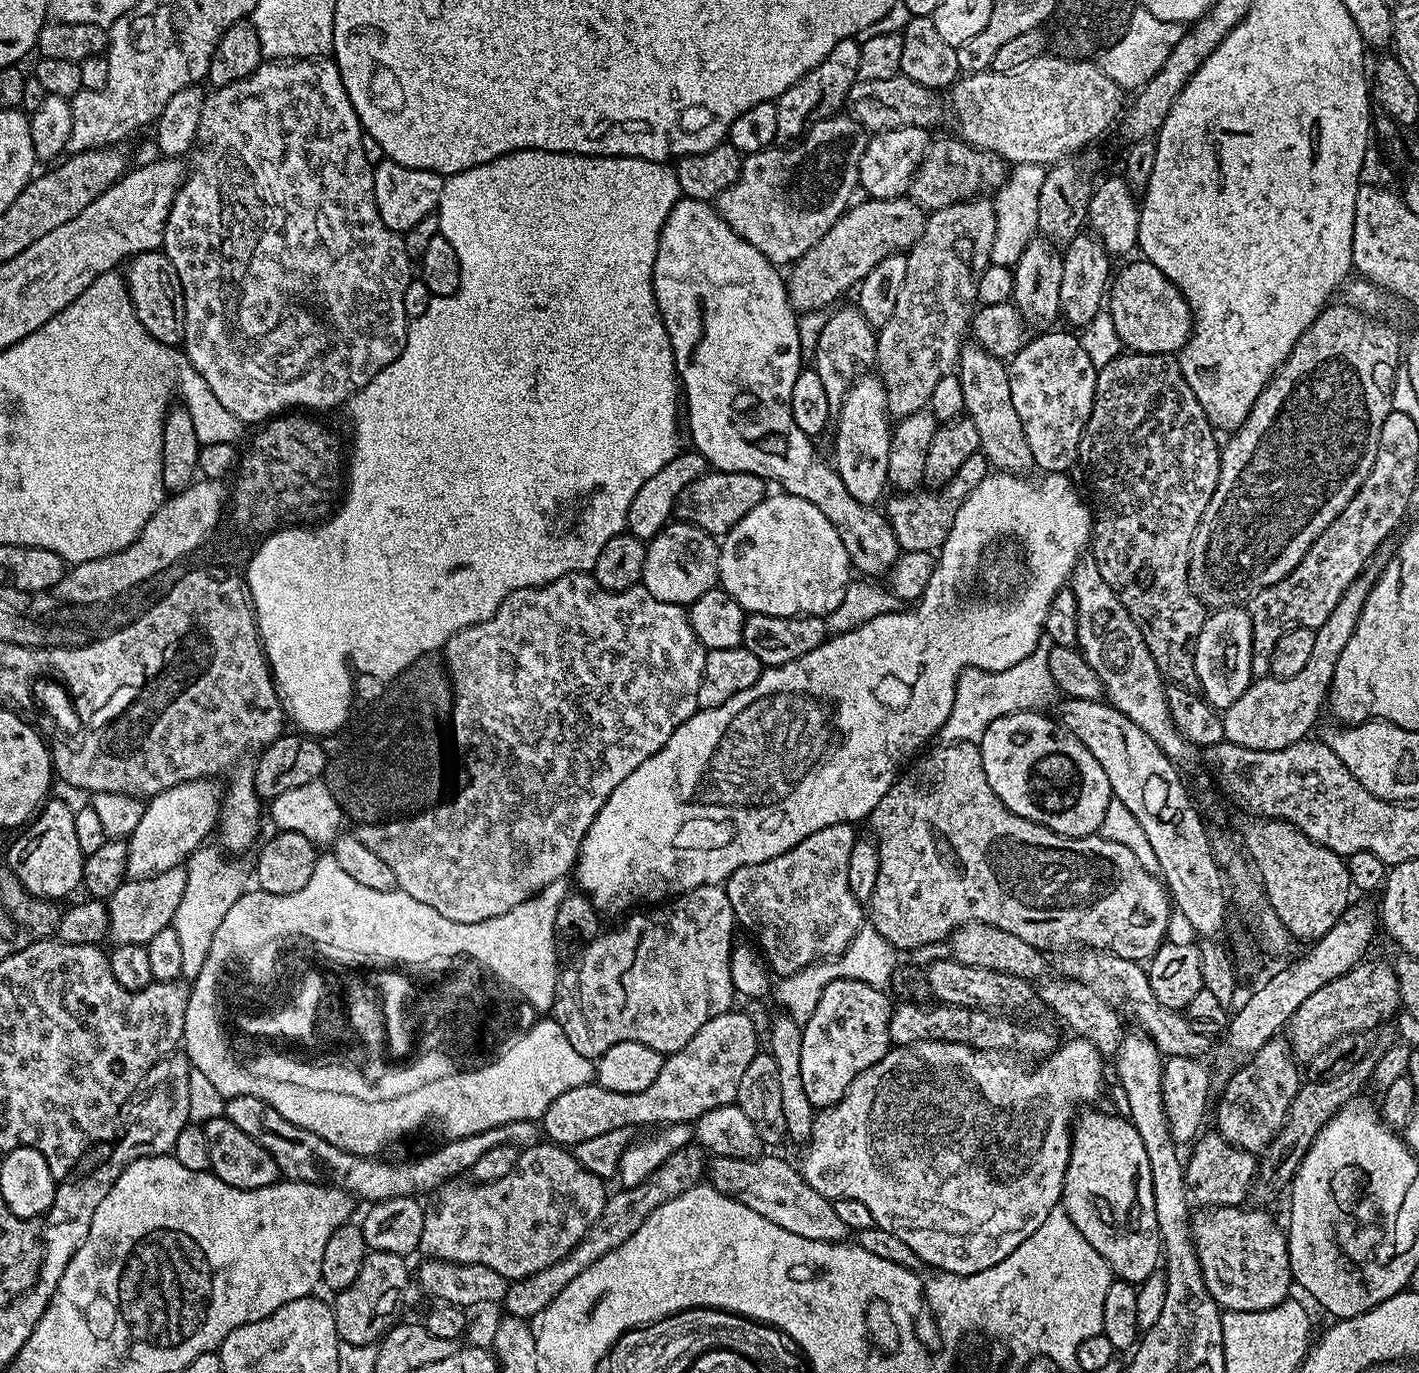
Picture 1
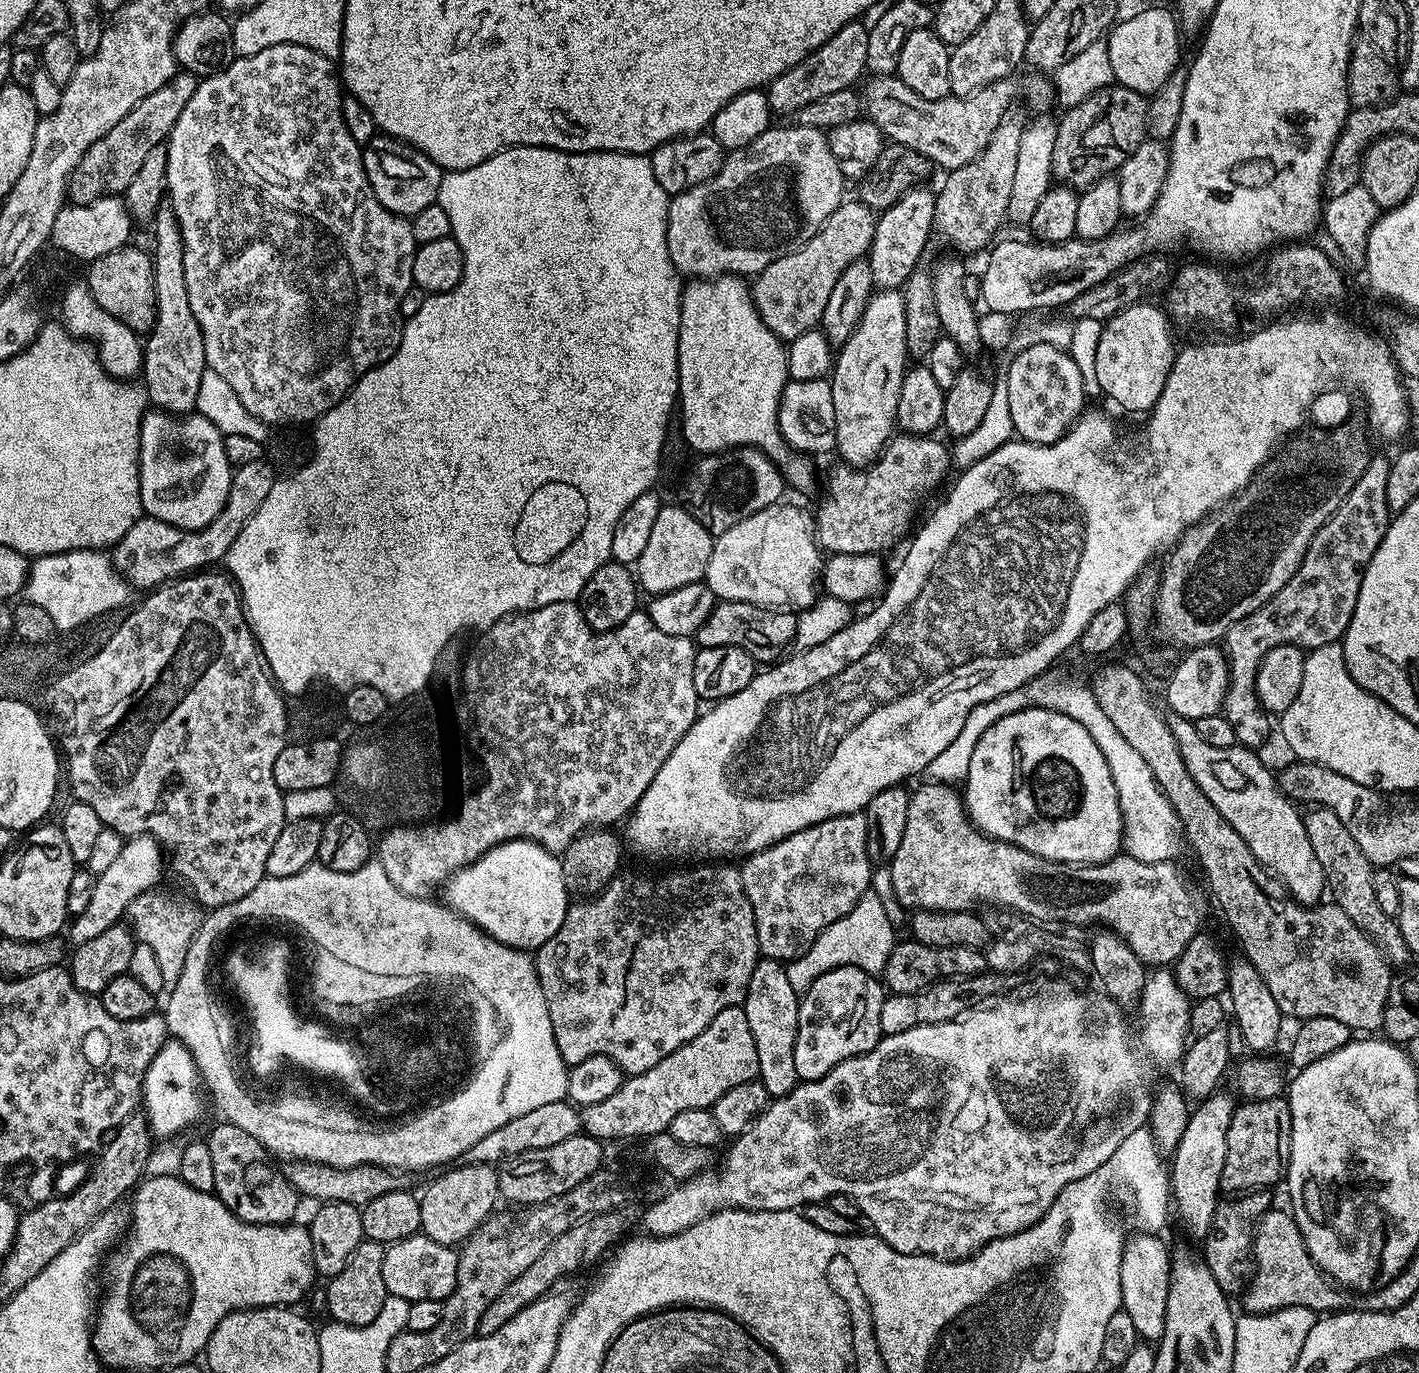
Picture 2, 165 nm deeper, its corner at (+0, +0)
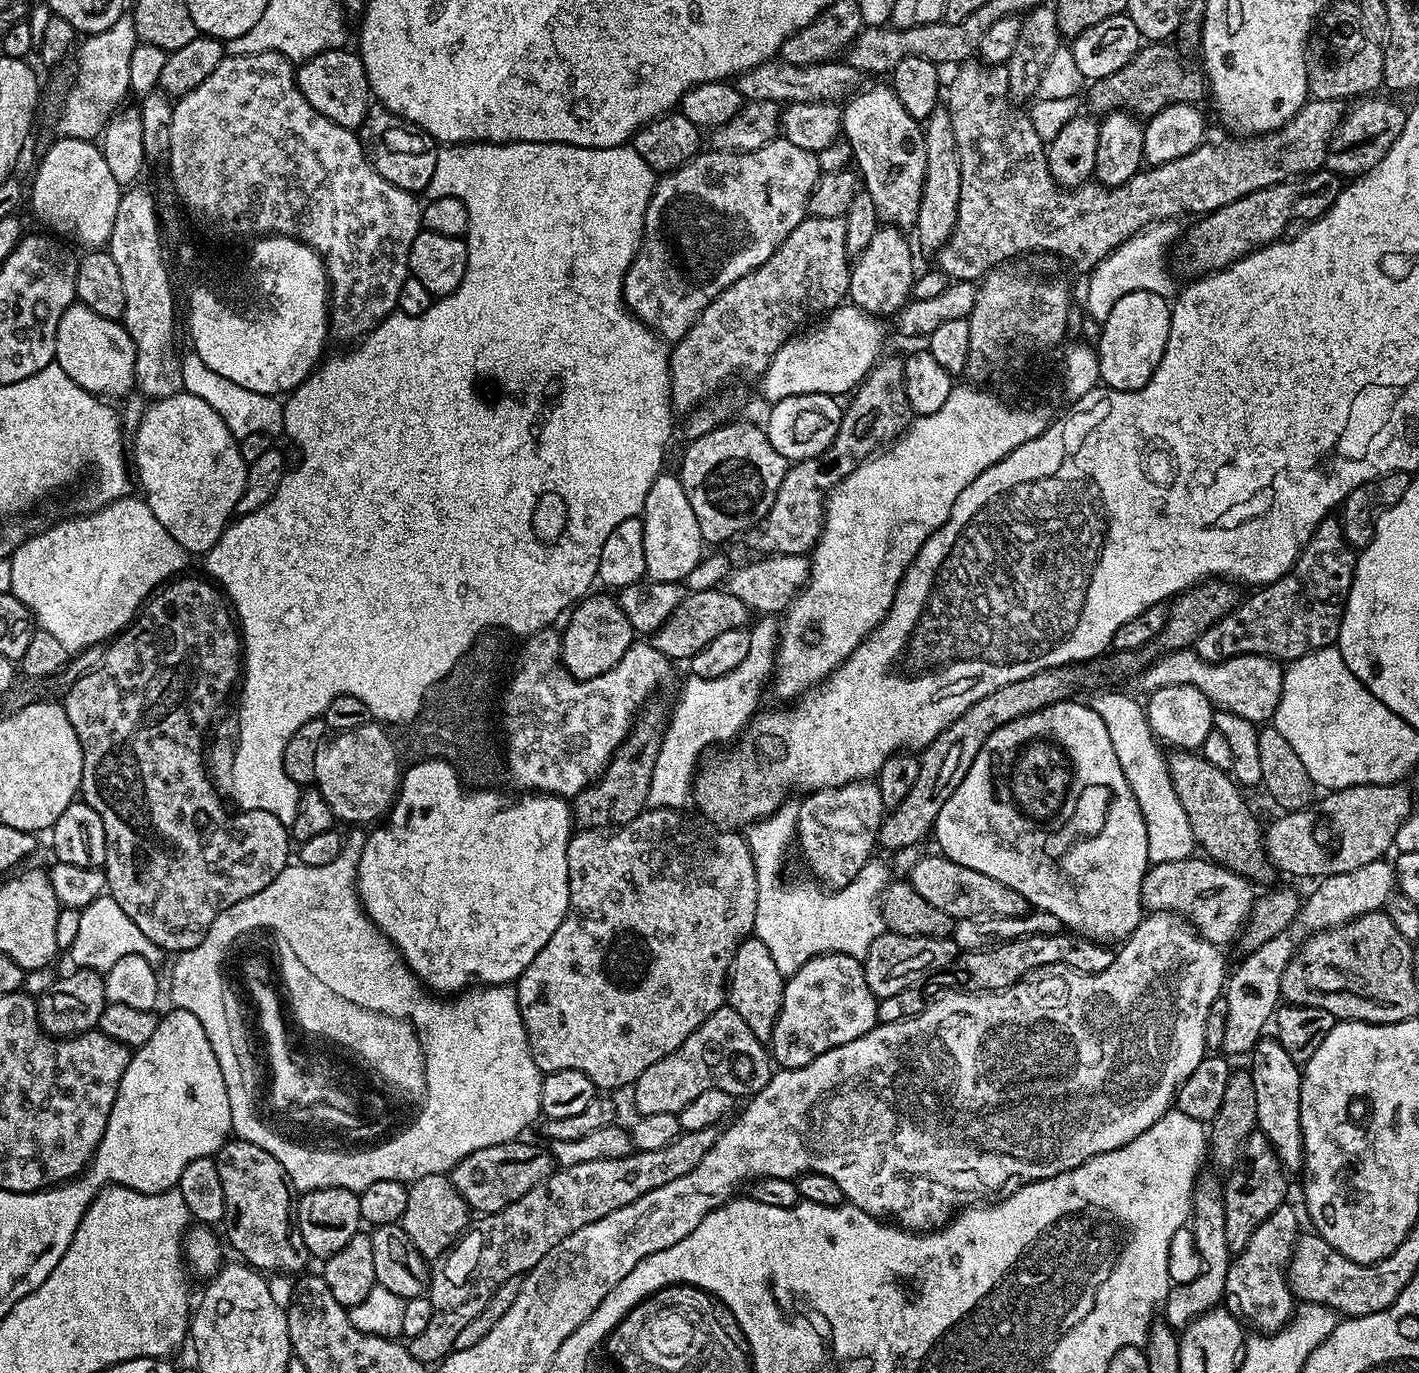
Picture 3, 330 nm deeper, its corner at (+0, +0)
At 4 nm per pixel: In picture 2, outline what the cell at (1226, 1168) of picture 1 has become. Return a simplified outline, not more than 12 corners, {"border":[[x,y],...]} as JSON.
{"border":[[1273,1193],[1219,1201],[1202,1259],[1225,1296],[1247,1289],[1252,1238]]}

